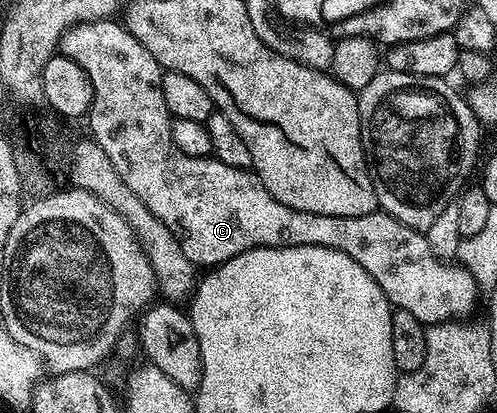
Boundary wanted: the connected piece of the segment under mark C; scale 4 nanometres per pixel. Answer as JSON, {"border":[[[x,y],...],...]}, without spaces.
{"border":[[[115,19],[102,21],[80,21],[63,33],[59,41],[58,52],[62,56],[73,59],[85,75],[89,75],[89,83],[93,83],[93,103],[89,114],[91,121],[90,136],[109,155],[113,167],[117,167],[117,175],[129,183],[129,187],[173,231],[177,243],[181,243],[181,251],[185,251],[185,259],[189,259],[196,267],[214,267],[224,265],[229,259],[241,255],[250,249],[280,249],[281,247],[329,247],[349,255],[381,287],[395,309],[409,311],[424,327],[446,325],[467,319],[475,309],[475,300],[481,293],[481,287],[469,275],[469,271],[458,263],[438,257],[429,247],[426,236],[420,230],[401,223],[393,215],[376,211],[369,215],[356,217],[338,217],[337,215],[313,215],[305,211],[297,211],[293,207],[285,207],[261,183],[261,179],[251,169],[225,167],[225,163],[216,161],[214,156],[194,157],[185,155],[185,151],[173,143],[171,130],[172,115],[165,107],[165,95],[158,84],[147,85],[143,89],[143,69],[159,69],[157,59],[141,47],[141,43],[127,30],[126,24]]]}

